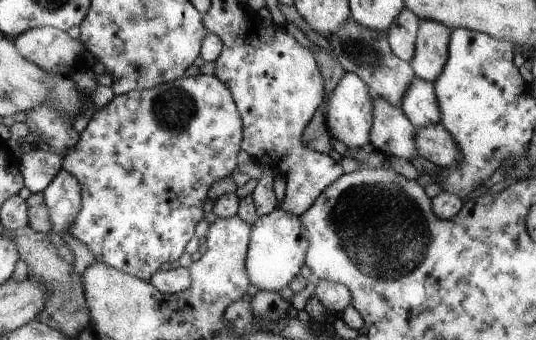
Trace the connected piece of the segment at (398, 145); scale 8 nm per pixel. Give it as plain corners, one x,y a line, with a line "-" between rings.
373,95
374,125
370,133
370,144
388,159
401,157
407,161
418,158
416,155
416,127
399,107
390,105
386,99

